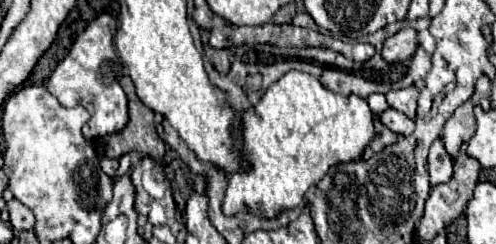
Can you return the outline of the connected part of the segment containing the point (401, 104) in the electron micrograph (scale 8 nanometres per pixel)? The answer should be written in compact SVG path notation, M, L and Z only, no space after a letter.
M404 88L404 90L392 90L386 94L386 100L390 108L406 114L408 118L414 120L416 116L416 100L418 100L418 88Z

